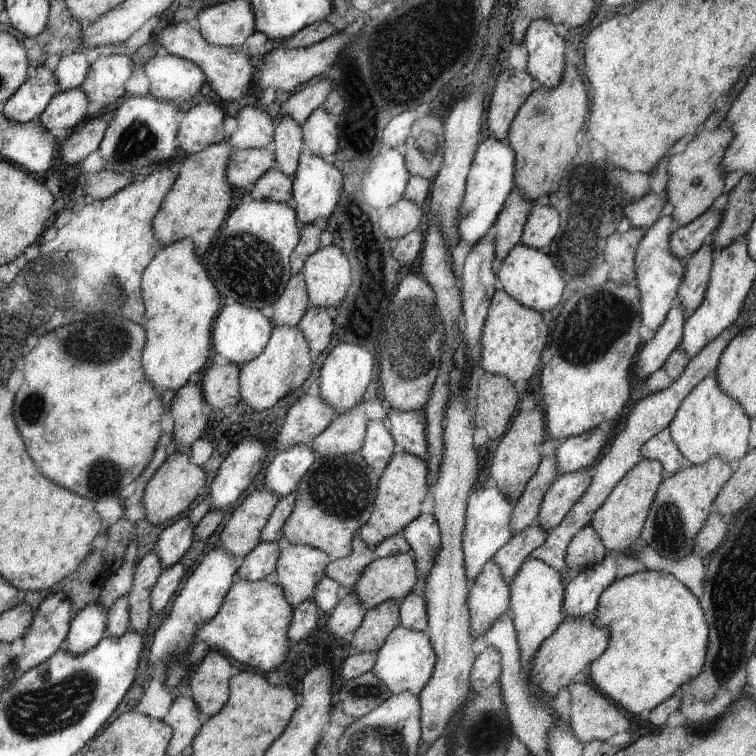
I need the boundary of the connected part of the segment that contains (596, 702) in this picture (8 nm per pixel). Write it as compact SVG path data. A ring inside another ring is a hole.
M590 683L569 684L572 695L570 726L583 744L606 742L616 732L630 729L630 720Z

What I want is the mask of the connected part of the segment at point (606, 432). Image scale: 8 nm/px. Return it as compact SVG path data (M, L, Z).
M602 426L581 435L568 437L568 440L556 450L559 474L571 473L589 468L603 453L605 446L611 440L610 430Z

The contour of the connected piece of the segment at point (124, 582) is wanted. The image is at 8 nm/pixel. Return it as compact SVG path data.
M134 540L128 544L124 564L118 568L104 582L100 590L100 603L109 610L119 596L128 593L133 585L135 558L137 556L137 542Z

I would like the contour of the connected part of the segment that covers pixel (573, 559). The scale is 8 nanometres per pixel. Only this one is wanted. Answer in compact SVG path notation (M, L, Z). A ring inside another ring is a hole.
M586 526L569 544L566 566L570 574L578 574L581 570L599 565L607 554L598 533L591 526Z

